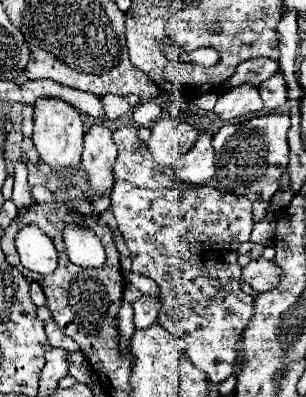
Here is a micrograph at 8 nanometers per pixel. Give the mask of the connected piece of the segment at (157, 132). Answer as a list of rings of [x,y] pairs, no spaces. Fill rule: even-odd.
[[[158,118],[151,133],[146,146],[160,166],[174,166],[176,158],[182,158],[198,138],[198,132],[178,118]]]

